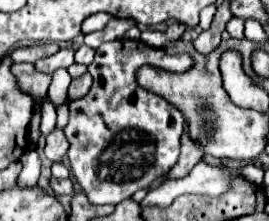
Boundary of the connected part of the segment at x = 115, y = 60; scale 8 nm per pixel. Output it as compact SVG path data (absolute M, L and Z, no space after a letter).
M140 40L102 42L96 48L94 62L88 66L94 82L84 98L72 100L70 122L64 134L70 142L68 160L74 178L84 188L92 204L120 204L142 188L150 188L158 178L170 172L180 156L180 136L184 116L166 98L138 86L136 70L144 64L160 66L172 72L184 72L192 66L188 54L168 54Z

